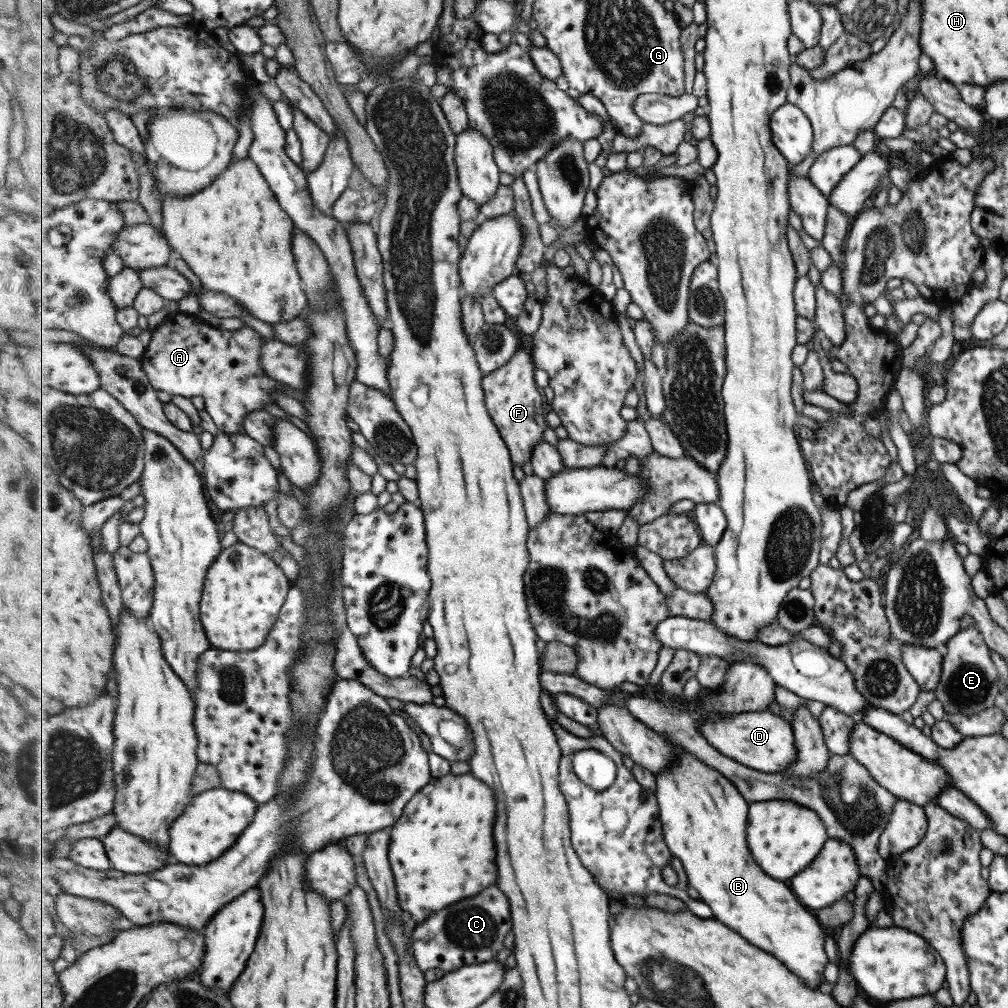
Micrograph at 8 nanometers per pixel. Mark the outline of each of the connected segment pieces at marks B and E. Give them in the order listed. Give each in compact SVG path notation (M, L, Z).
M667 741L674 748L677 761L668 769L656 774L655 793L659 797L660 816L667 846L683 861L691 886L699 892L701 900L709 904L716 920L737 931L757 948L773 954L777 960L786 964L793 974L797 974L803 984L819 988L821 972L829 962L823 952L823 932L815 916L799 904L798 896L793 894L787 882L772 877L755 860L748 844L751 802L742 795L735 783L719 772L719 769L702 761L683 745Z
M976 627L960 629L950 636L941 648L945 655L941 659L940 679L934 688L937 702L941 702L947 715L977 715L992 707L999 700L996 680L997 670L989 657L990 649Z

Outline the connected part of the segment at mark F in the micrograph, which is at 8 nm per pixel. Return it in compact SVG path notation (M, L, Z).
M519 348L504 367L485 375L482 382L490 415L510 449L514 465L520 467L531 462L533 451L543 442L543 433L549 428L545 420L545 396L539 392L535 382L536 364L533 364L533 359L527 350Z

